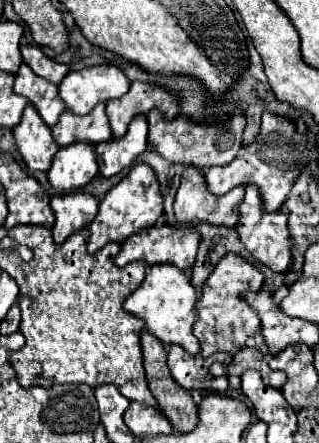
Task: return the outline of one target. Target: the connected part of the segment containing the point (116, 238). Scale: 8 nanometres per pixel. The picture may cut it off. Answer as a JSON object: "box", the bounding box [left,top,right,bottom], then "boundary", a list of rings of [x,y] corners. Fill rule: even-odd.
{"box":[87,164,163,254],"boundary":[[[135,164],[125,178],[117,186],[113,186],[99,204],[99,214],[95,216],[93,224],[89,224],[89,242],[87,252],[95,254],[109,242],[123,242],[125,238],[155,226],[157,218],[163,216],[163,198],[159,192],[159,182],[153,170],[147,164]]]}

